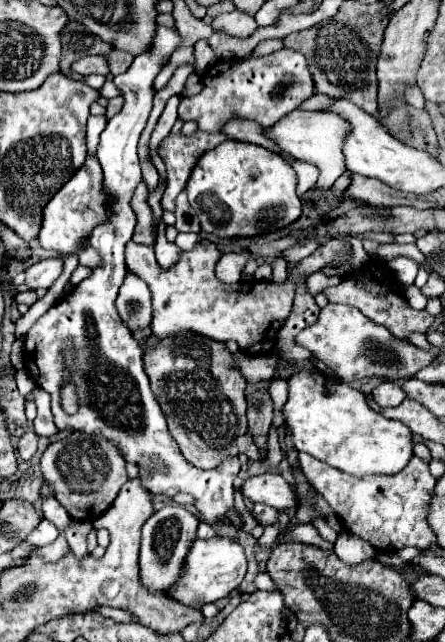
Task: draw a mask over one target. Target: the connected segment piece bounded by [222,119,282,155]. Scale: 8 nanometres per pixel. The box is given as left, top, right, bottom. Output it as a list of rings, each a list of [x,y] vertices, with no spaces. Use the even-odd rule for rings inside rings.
[[[230,119],[230,123],[226,123],[222,131],[228,135],[228,139],[254,143],[254,145],[260,145],[268,151],[282,155],[282,151],[278,151],[278,145],[272,139],[266,139],[266,135],[262,135],[262,125],[254,123],[252,119]]]

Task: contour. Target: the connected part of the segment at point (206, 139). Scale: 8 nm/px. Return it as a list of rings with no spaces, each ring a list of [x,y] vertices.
[[[194,131],[190,137],[178,133],[162,139],[160,157],[164,161],[167,177],[166,191],[160,201],[164,211],[174,211],[174,199],[186,187],[186,181],[198,157],[208,149],[218,147],[222,141],[226,141],[226,135],[222,131],[220,133]]]

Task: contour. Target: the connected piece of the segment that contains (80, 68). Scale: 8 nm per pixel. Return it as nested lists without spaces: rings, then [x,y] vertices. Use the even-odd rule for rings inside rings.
[[[98,55],[98,57],[82,57],[82,61],[74,63],[70,71],[78,73],[78,75],[90,75],[90,73],[108,75],[108,73],[110,73],[108,63],[106,63],[106,59],[104,59],[102,55]]]

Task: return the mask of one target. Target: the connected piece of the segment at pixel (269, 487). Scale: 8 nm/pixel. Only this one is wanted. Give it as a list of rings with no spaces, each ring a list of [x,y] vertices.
[[[274,473],[254,475],[244,481],[242,493],[252,503],[264,503],[278,511],[298,507],[298,495],[282,475],[274,475]]]

